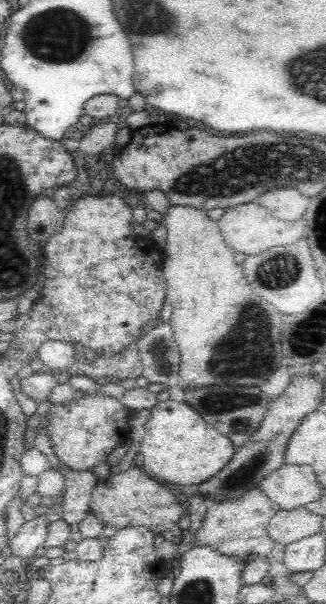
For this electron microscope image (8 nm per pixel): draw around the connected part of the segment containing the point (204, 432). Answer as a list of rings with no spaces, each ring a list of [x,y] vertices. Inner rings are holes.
[[[180,401],[151,403],[151,415],[140,442],[138,463],[149,473],[174,485],[198,485],[230,463],[236,450],[230,438],[200,419],[192,406]]]

